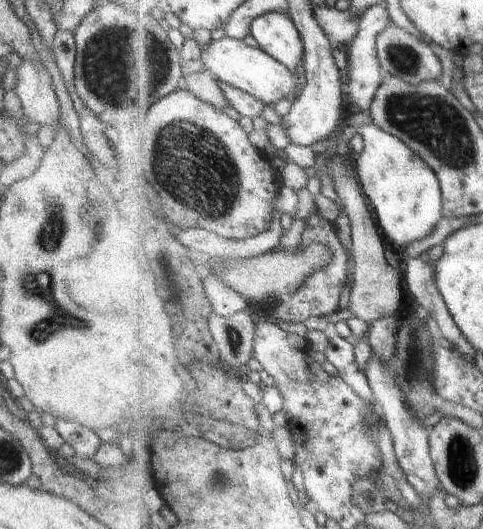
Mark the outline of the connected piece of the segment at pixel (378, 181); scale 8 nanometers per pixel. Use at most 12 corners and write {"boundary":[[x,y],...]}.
{"boundary":[[369,124],[355,165],[400,251],[444,218],[437,171]]}

